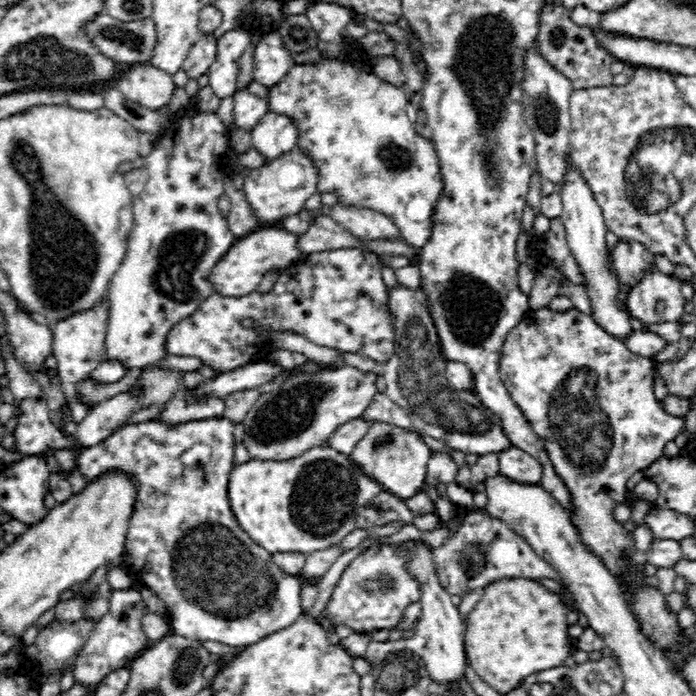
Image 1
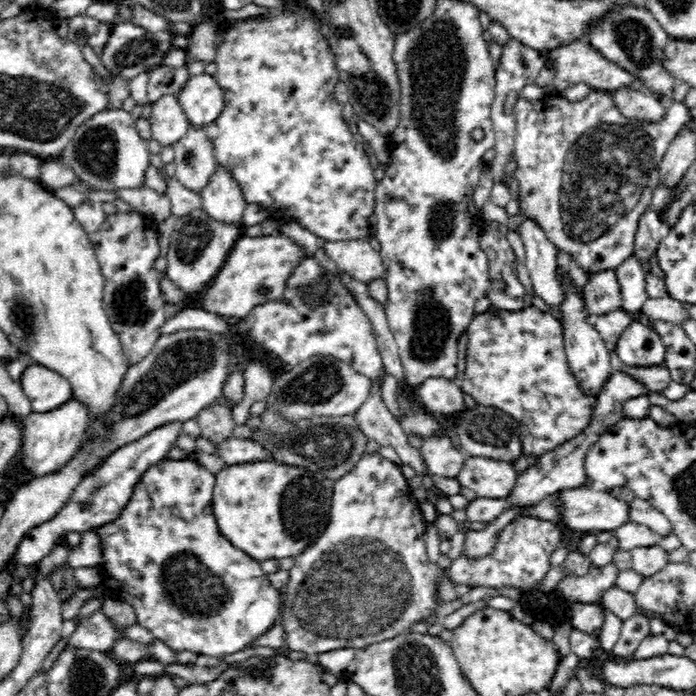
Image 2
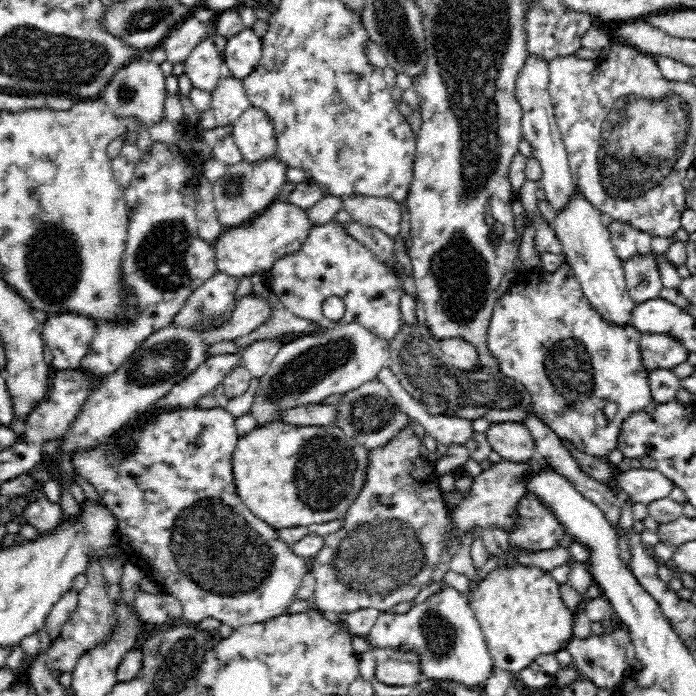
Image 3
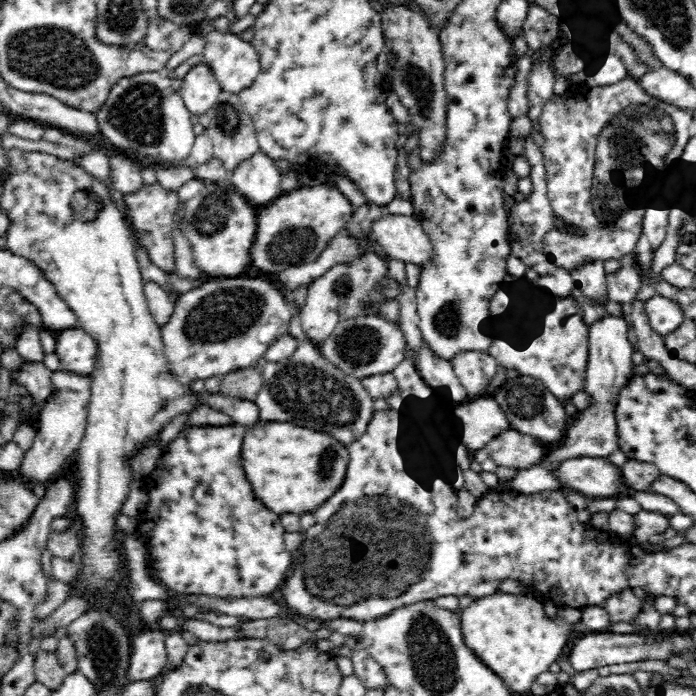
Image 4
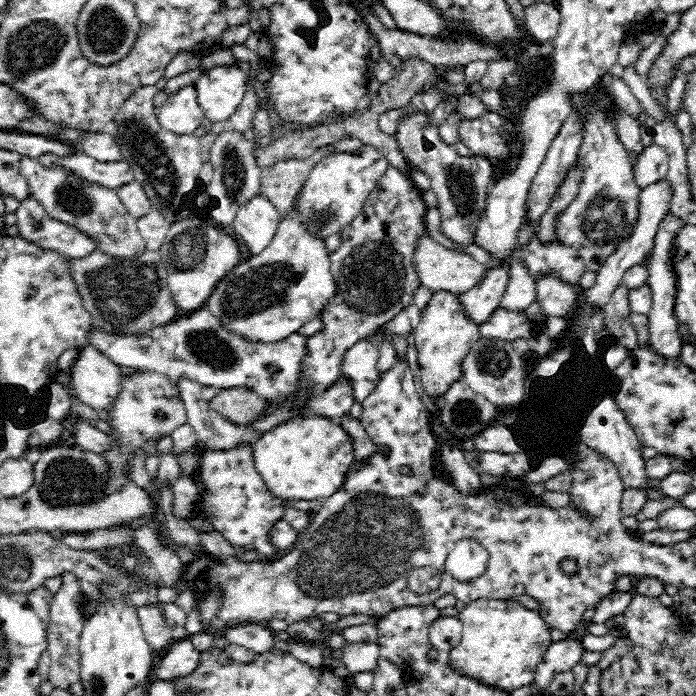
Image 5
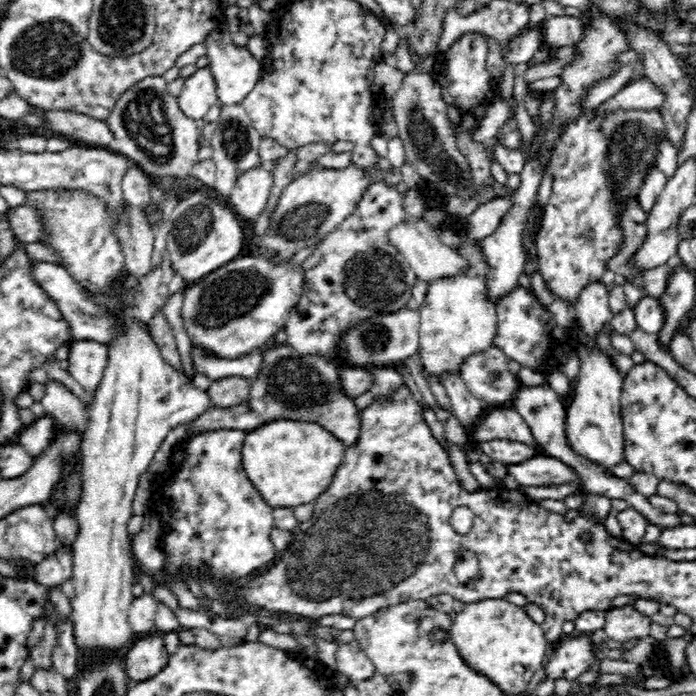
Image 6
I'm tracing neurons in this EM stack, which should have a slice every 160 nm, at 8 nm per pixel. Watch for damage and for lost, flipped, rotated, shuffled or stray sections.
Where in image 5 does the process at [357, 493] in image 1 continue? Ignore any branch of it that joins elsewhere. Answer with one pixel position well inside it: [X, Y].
[305, 460]

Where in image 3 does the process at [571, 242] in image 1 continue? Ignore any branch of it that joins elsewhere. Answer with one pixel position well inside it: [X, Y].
[587, 244]

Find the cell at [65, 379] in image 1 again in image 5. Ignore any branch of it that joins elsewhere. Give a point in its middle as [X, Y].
[95, 379]

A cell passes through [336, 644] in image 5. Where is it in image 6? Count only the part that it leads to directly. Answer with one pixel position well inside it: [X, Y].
[353, 660]

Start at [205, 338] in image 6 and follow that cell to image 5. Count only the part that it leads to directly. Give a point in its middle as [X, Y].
[265, 299]

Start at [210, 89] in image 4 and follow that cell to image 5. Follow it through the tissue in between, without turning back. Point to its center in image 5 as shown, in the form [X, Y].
[181, 113]

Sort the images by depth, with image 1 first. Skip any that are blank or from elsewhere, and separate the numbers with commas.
1, 3, 2, 4, 6, 5

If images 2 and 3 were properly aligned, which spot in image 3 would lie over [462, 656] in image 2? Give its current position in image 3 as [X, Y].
[480, 623]

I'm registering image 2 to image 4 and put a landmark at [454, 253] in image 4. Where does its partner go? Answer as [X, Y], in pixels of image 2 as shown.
[425, 287]

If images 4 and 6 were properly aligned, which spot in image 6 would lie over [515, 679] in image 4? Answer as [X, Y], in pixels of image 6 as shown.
[513, 677]

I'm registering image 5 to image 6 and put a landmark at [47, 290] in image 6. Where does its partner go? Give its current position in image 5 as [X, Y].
[40, 296]

